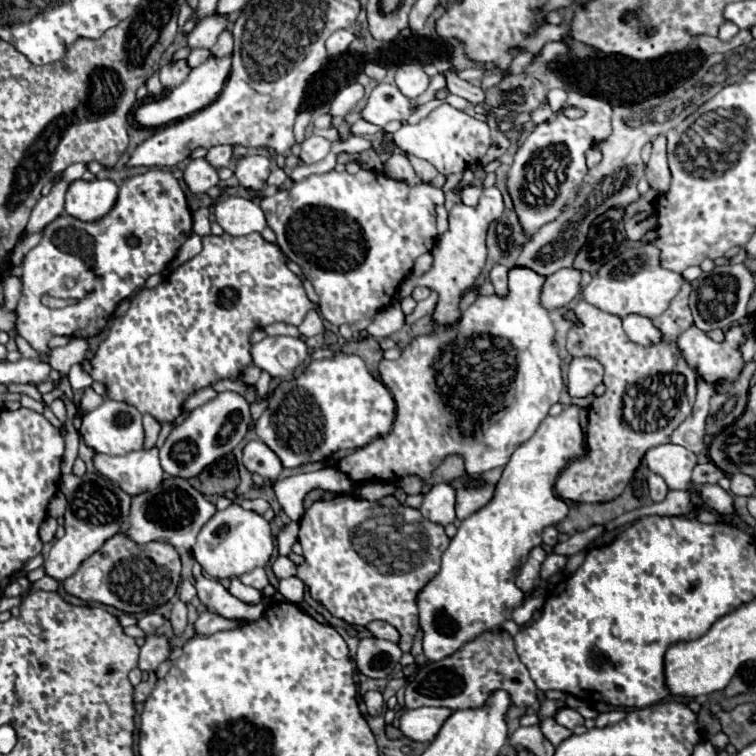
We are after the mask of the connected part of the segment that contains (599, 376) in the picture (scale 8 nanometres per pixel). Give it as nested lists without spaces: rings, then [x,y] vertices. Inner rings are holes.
[[[573,358],[569,366],[569,378],[567,378],[567,390],[571,398],[585,398],[589,396],[595,386],[599,386],[603,380],[603,368],[593,358]]]

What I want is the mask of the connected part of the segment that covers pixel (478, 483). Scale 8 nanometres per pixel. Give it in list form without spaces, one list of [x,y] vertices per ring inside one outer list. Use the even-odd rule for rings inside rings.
[[[493,468],[489,472],[477,474],[477,476],[463,474],[451,482],[457,490],[455,512],[457,512],[459,520],[465,520],[467,516],[471,516],[479,508],[483,508],[493,498],[501,472],[503,472],[503,468]]]

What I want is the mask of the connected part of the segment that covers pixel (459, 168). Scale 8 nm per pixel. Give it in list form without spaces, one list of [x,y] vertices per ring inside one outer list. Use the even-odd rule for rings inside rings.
[[[449,104],[439,106],[419,124],[403,124],[395,134],[393,142],[405,154],[431,162],[441,174],[457,174],[467,170],[471,164],[479,164],[491,144],[491,128],[485,120],[477,120]]]

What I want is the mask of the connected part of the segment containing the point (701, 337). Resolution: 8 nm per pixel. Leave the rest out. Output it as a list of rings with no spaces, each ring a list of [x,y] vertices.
[[[693,324],[675,340],[675,344],[677,344],[677,348],[681,348],[685,362],[697,372],[699,380],[725,380],[725,384],[721,384],[721,388],[717,388],[717,394],[721,394],[733,386],[733,382],[739,378],[741,370],[745,368],[745,360],[739,350],[745,344],[745,340],[747,340],[747,332],[739,324],[733,324],[729,330],[725,330],[723,342],[713,342],[709,336],[705,336],[705,332],[701,332]]]

